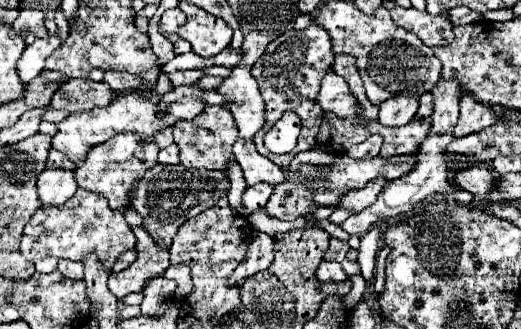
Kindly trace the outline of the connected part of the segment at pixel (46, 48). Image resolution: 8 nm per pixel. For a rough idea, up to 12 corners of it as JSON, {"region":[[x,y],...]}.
{"region":[[60,35],[36,39],[26,47],[16,67],[28,85],[44,71],[44,61]]}

